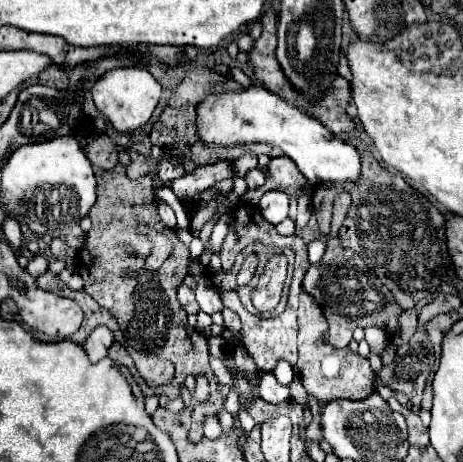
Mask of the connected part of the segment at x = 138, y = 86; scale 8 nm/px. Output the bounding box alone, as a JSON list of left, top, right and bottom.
[92,68,162,132]

